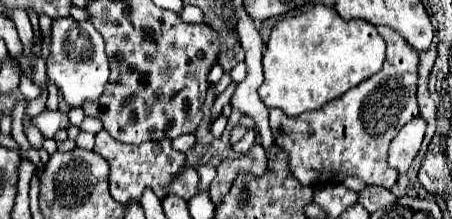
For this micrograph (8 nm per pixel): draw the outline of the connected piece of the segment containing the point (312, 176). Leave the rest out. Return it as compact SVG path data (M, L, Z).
M378 27L378 33L386 41L386 61L378 73L316 111L288 117L280 109L270 109L274 141L288 149L292 175L302 185L320 185L332 179L344 181L346 177L358 177L384 189L396 183L398 171L388 165L388 147L400 129L418 117L418 53L394 29Z

